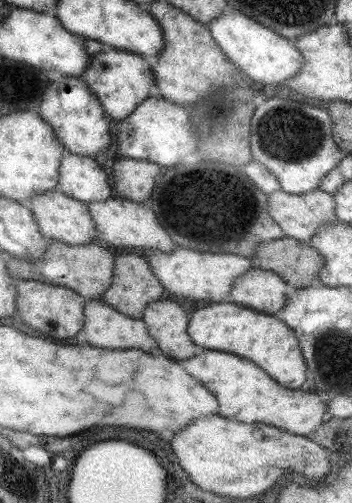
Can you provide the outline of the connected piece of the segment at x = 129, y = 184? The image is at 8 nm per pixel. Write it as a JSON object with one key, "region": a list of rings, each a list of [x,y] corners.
{"region":[[[116,157],[112,166],[116,198],[132,202],[146,200],[154,188],[158,172],[160,168],[152,162]]]}

